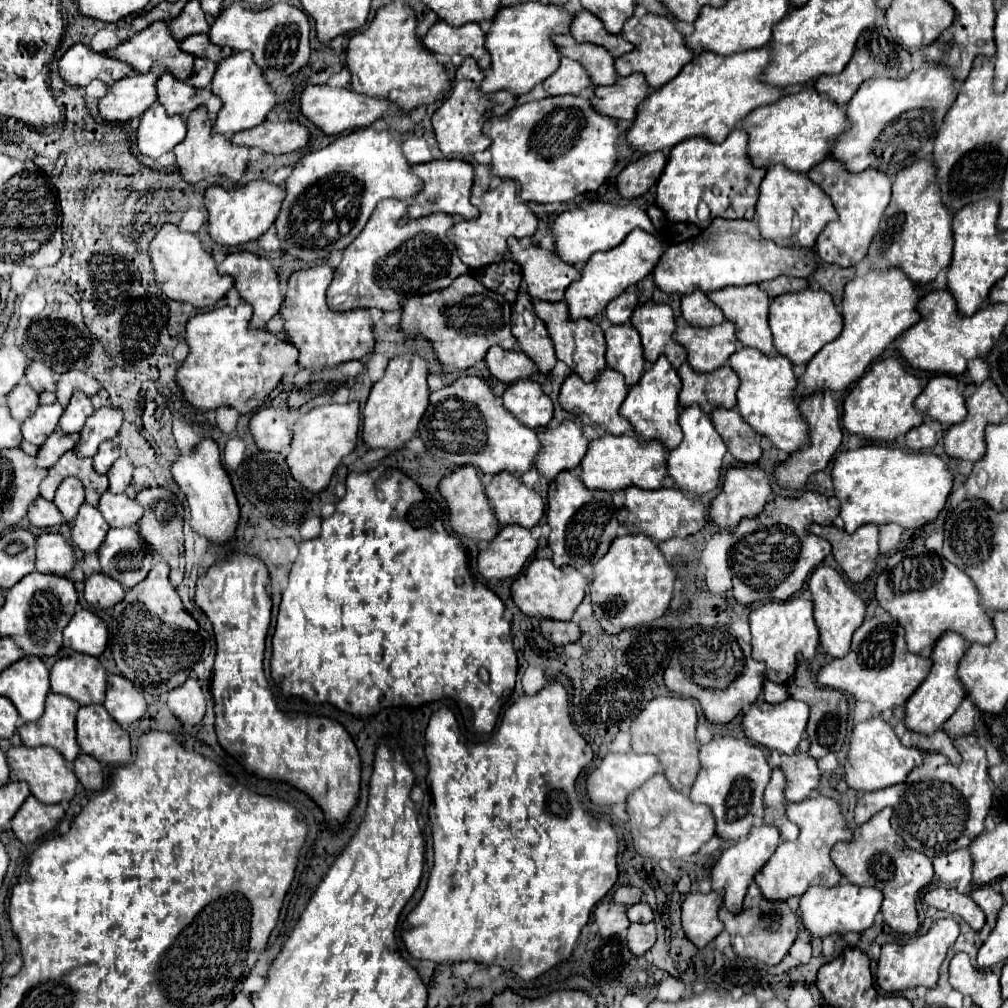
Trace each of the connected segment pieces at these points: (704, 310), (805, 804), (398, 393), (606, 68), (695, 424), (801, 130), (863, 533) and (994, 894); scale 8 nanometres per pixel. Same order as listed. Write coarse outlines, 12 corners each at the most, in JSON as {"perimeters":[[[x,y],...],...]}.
{"perimeters":[[[700,290],[682,298],[690,326],[710,328],[724,322],[722,310]],[[812,796],[788,804],[800,828],[756,874],[766,900],[836,886],[830,860],[852,840],[838,804]],[[390,360],[364,406],[362,440],[396,452],[428,408],[426,360]],[[552,36],[562,56],[586,68],[592,84],[618,80],[606,48]],[[698,406],[682,410],[684,440],[668,454],[678,490],[720,484],[726,444]],[[814,88],[740,122],[756,168],[806,174],[848,130]],[[810,524],[808,532],[832,544],[832,556],[852,584],[876,566],[878,526],[854,534]],[[978,886],[970,898],[986,914],[990,930],[996,924],[1004,900],[992,886]]]}

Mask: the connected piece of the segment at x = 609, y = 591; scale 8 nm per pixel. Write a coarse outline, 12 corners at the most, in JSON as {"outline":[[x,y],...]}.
{"outline":[[644,534],[594,564],[606,634],[660,618],[676,574]]}

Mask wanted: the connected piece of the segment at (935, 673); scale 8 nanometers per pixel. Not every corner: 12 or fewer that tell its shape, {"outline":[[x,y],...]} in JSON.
{"outline":[[946,632],[904,724],[932,734],[964,700],[956,678],[966,640]]}

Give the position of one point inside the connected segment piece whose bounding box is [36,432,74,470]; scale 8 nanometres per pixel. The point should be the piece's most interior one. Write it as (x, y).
(58, 443)

